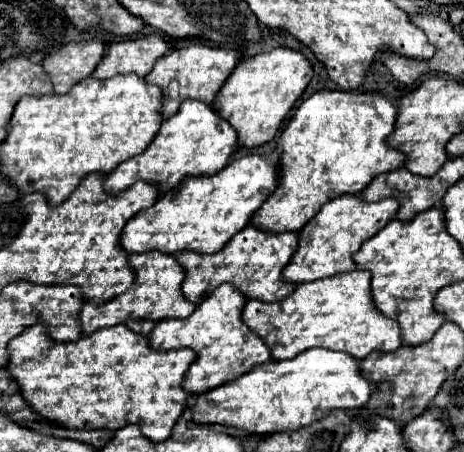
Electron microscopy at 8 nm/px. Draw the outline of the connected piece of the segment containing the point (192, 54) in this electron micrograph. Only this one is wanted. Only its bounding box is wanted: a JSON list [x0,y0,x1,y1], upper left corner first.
[145,43,237,119]

